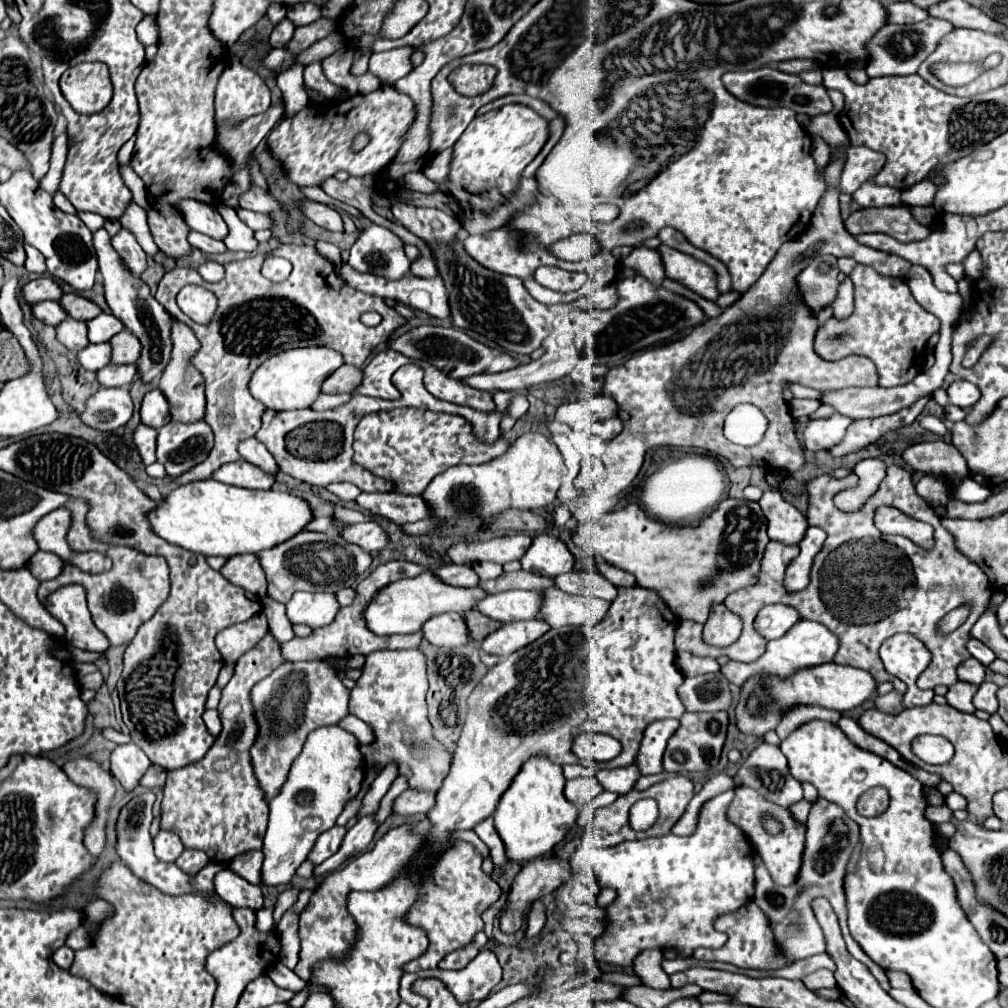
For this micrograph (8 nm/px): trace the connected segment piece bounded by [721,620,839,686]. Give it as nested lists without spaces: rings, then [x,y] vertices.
[[[801,620],[797,622],[797,626],[793,626],[793,630],[789,630],[789,634],[783,634],[777,640],[767,642],[767,650],[761,658],[757,658],[755,662],[743,664],[743,662],[727,662],[721,672],[725,674],[725,678],[737,686],[741,686],[749,676],[753,674],[779,674],[779,676],[789,676],[791,672],[795,672],[797,668],[807,668],[807,666],[817,666],[817,664],[825,664],[825,662],[833,662],[833,656],[839,648],[839,640],[835,634],[831,634],[823,624],[811,622],[811,620]]]

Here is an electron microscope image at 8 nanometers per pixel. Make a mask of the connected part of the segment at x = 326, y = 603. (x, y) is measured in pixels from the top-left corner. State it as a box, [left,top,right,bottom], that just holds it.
[287,592,339,630]

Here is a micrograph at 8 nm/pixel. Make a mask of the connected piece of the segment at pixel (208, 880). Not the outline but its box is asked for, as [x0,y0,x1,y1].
[117,792,223,898]

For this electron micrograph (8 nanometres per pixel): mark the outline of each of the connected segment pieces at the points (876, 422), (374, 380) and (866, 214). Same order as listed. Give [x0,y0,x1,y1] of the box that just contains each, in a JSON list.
[[827,400,927,458],[355,350,411,400],[845,206,929,242]]

